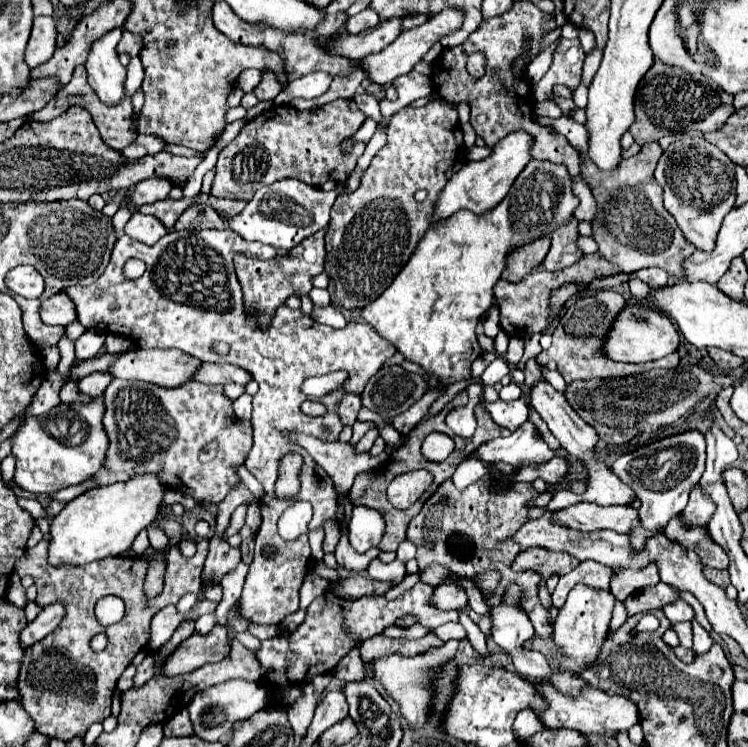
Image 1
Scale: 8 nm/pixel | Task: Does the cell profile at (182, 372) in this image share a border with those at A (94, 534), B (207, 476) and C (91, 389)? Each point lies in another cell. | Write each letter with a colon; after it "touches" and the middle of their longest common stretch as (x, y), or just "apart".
A: apart
B: touches (142, 381)
C: touches (109, 373)

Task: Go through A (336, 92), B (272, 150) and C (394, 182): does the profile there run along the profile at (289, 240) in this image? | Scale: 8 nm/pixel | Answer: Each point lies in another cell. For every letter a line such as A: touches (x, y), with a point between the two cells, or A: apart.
A: apart
B: touches (284, 179)
C: touches (332, 208)

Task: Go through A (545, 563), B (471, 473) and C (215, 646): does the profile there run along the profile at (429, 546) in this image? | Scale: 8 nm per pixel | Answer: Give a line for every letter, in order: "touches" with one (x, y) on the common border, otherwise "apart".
A: touches (513, 560)
B: touches (469, 485)
C: apart

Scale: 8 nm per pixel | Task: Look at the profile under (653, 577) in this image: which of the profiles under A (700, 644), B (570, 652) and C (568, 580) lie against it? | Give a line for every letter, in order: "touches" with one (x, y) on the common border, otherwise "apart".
A: apart
B: touches (612, 595)
C: touches (610, 581)

